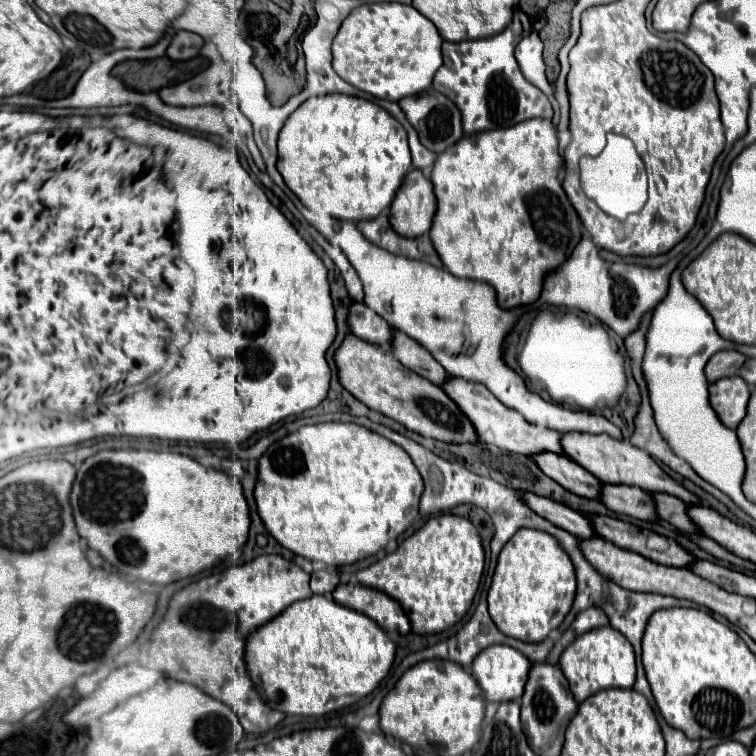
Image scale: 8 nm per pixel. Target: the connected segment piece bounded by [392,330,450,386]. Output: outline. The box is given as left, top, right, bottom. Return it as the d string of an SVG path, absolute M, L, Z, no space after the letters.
M394 330L394 344L392 344L392 354L406 364L406 368L418 372L420 376L428 378L430 382L442 386L450 374L430 356L430 352L426 348L422 348L418 342L414 342L412 338L406 338L406 334Z

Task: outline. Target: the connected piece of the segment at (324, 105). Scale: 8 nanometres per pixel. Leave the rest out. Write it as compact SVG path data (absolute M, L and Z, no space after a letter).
M326 94L306 100L278 136L278 172L300 202L338 220L370 220L388 208L412 164L402 124L378 104Z

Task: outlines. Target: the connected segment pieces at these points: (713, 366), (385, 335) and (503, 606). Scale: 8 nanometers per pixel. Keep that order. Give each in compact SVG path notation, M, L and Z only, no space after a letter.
M722 350L716 352L708 364L706 364L706 378L710 382L716 382L720 378L728 378L728 376L736 376L740 366L746 362L746 356L736 352L736 350Z
M354 302L348 320L354 336L378 346L392 342L392 326L374 310L370 310L366 304Z
M522 528L502 548L488 592L488 610L496 626L522 642L542 642L562 624L576 596L576 572L560 542L540 530Z

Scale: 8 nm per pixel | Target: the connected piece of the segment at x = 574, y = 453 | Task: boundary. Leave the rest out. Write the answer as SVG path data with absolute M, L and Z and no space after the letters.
M570 432L564 434L562 444L566 444L566 452L570 452L570 460L578 462L580 466L584 466L588 472L592 472L596 478L600 478L604 484L626 484L626 486L638 486L646 492L666 492L670 496L676 496L680 500L684 500L688 506L692 504L700 504L698 496L692 494L690 490L686 490L682 484L678 484L676 480L672 480L646 452L642 452L640 448L632 446L630 440L614 440L606 434L594 436L594 434L578 434L578 432Z

